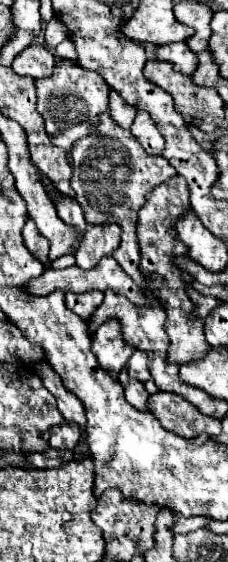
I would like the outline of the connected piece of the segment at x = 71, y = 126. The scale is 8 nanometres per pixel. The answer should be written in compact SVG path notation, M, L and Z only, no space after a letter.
M59 61L53 69L53 75L47 79L37 79L35 87L37 87L37 111L45 119L47 135L51 143L65 151L69 151L77 139L91 133L95 119L99 117L99 113L107 111L109 105L111 87L105 83L105 79L101 75L95 75L95 71L87 71L71 61Z

